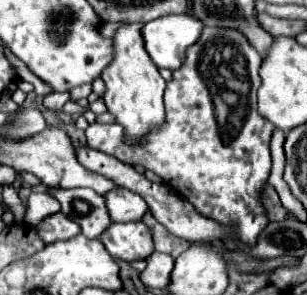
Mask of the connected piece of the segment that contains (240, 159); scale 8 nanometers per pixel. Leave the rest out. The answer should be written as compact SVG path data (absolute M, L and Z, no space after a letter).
M205 27L203 33L201 33L201 37L199 37L199 41L197 41L195 45L191 45L191 49L187 49L187 59L183 61L183 65L181 65L177 71L173 71L173 79L167 83L167 89L165 89L167 121L165 121L163 129L159 127L155 133L149 133L147 137L143 137L143 141L141 141L139 145L125 145L125 141L123 141L123 127L119 127L117 123L113 123L113 125L91 123L91 125L87 127L87 131L85 131L85 133L87 133L87 145L93 147L93 149L99 149L99 151L103 151L103 153L109 153L109 155L117 157L119 161L123 161L123 163L127 163L127 165L143 165L145 169L149 169L149 171L153 171L155 175L159 175L159 177L165 181L165 185L169 185L169 187L171 187L175 193L179 193L185 201L191 201L191 205L197 209L197 213L201 213L201 215L207 217L207 219L217 221L217 223L223 225L223 227L231 227L231 229L233 229L233 231L231 231L233 237L221 239L223 245L225 245L227 249L237 251L237 241L239 241L239 247L243 247L243 245L257 245L259 233L261 233L261 231L267 227L267 223L269 223L267 211L265 211L265 207L263 207L263 203L261 203L261 191L263 191L263 187L267 185L267 179L269 179L269 173L271 173L269 139L271 139L271 133L273 133L273 129L275 129L265 117L261 117L261 115L257 113L255 101L257 101L257 89L259 89L259 85L261 85L261 77L259 77L259 53L255 53L255 47L247 41L247 37L243 37L243 33L239 33L237 29L209 29L209 27Z

